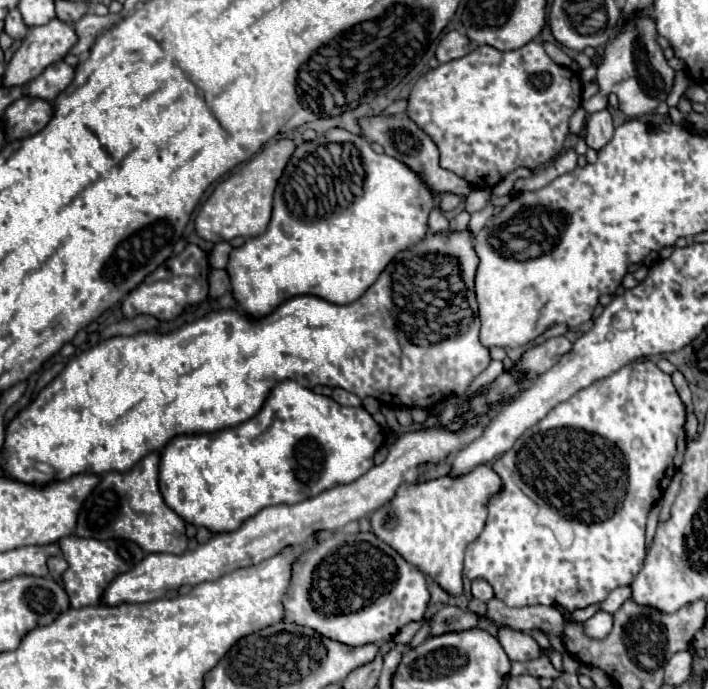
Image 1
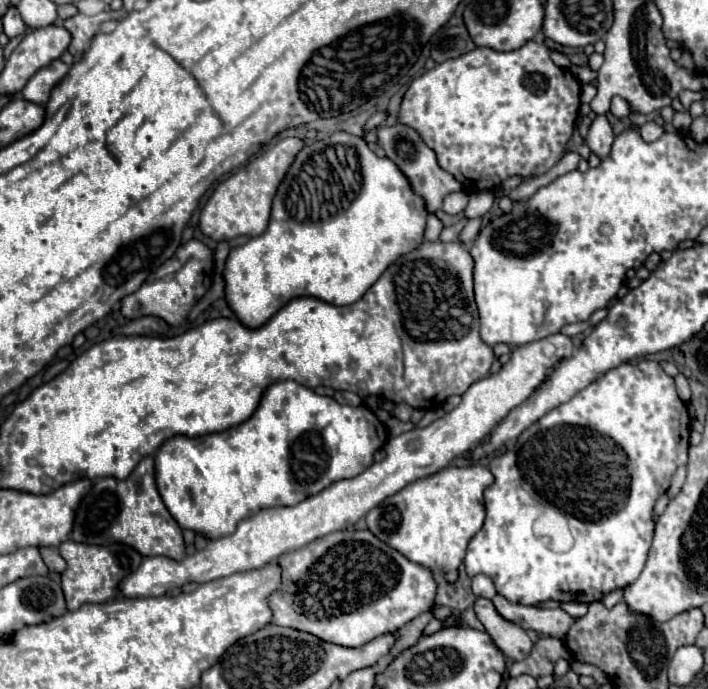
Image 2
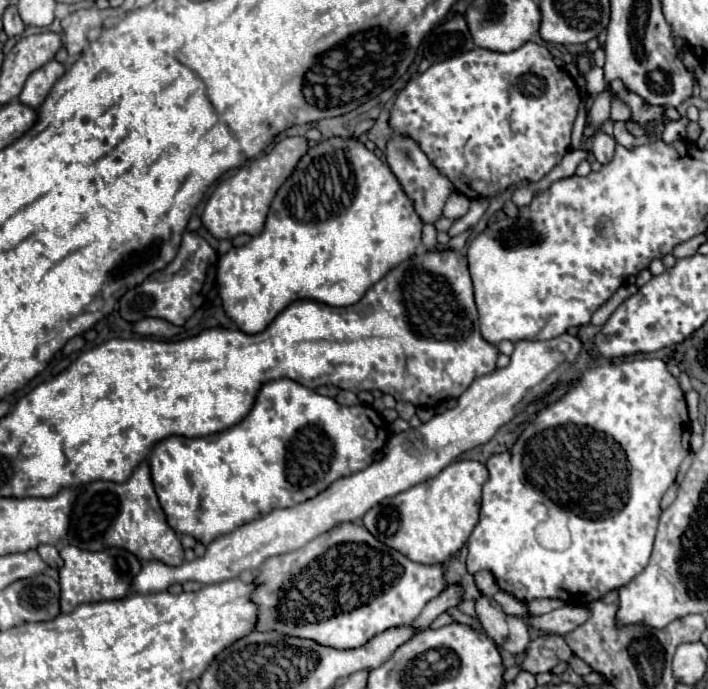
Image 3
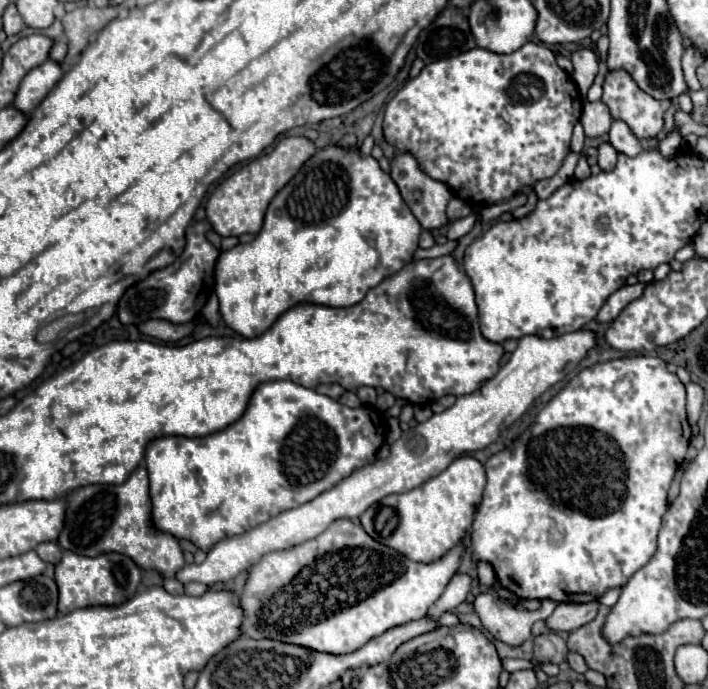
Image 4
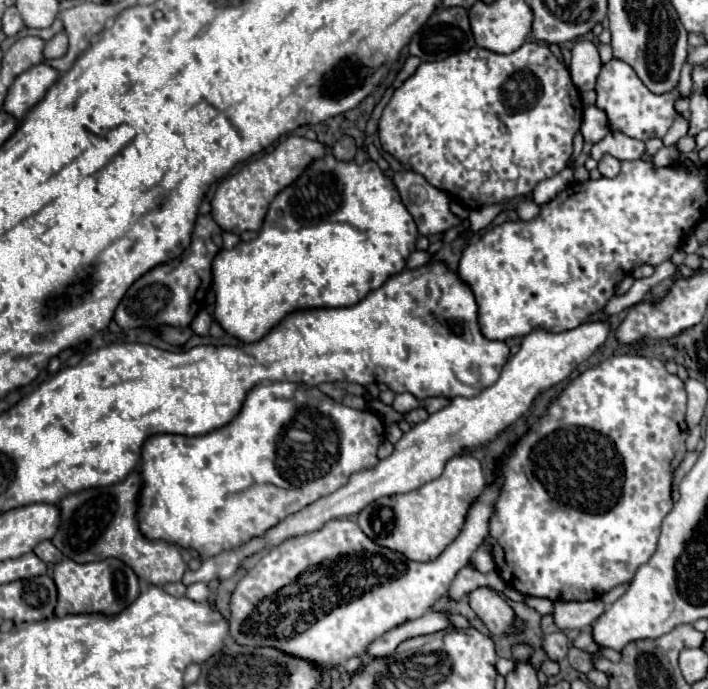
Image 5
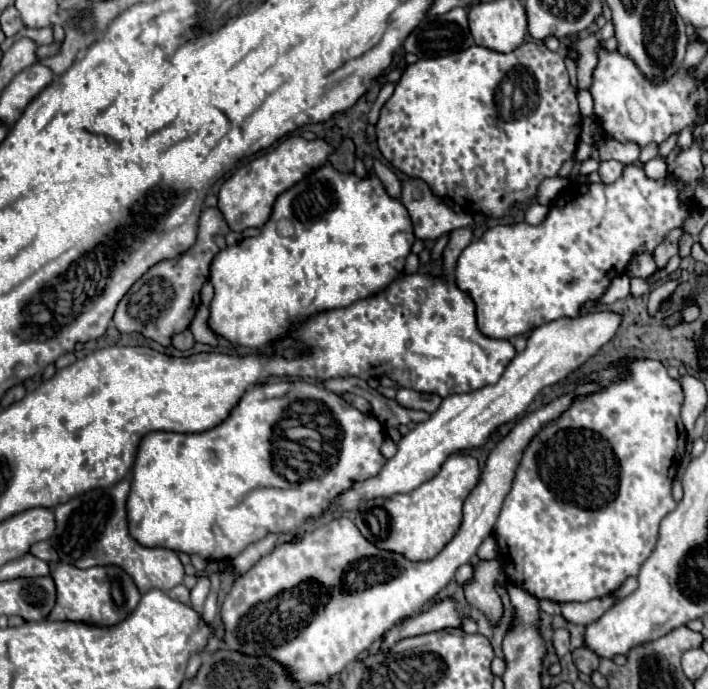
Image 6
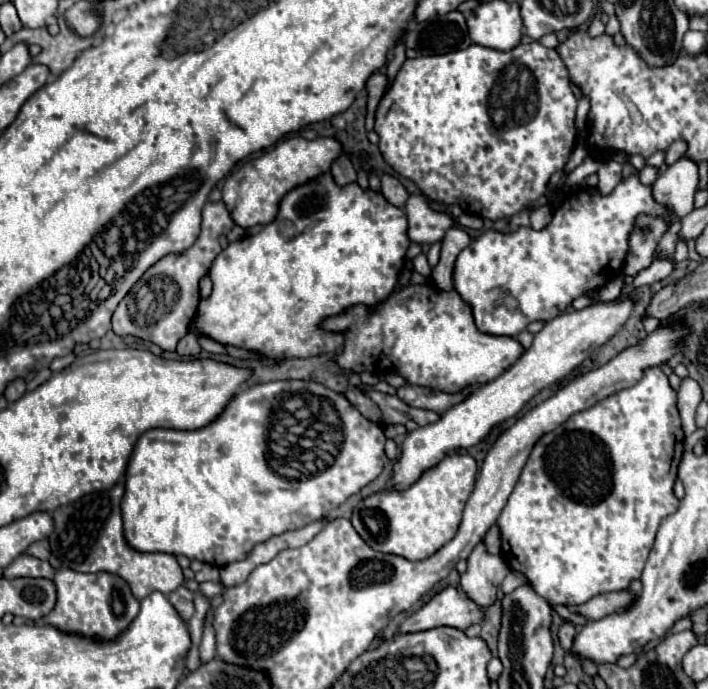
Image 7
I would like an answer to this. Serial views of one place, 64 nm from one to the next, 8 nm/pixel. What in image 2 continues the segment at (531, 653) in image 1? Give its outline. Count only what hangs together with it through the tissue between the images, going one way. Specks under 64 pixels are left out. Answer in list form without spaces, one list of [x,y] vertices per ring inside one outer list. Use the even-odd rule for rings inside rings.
[[[476,600],[474,612],[478,620],[484,624],[486,632],[494,640],[494,644],[512,660],[522,660],[530,654],[532,640],[520,624],[514,624],[498,614],[492,600]]]

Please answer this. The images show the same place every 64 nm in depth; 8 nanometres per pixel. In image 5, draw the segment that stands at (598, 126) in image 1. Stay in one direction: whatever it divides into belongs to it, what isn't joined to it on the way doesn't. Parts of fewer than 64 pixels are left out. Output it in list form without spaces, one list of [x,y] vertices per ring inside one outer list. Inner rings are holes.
[[[604,156],[600,162],[598,162],[598,170],[604,178],[614,178],[618,176],[620,172],[620,160],[612,158],[612,156]]]

